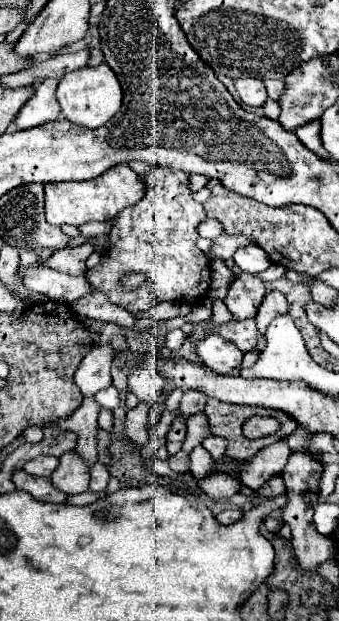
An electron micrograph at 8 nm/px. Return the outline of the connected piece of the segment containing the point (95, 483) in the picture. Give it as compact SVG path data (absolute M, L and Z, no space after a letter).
M96 461L92 467L92 479L90 479L90 489L92 491L104 491L108 485L110 473L102 461Z

